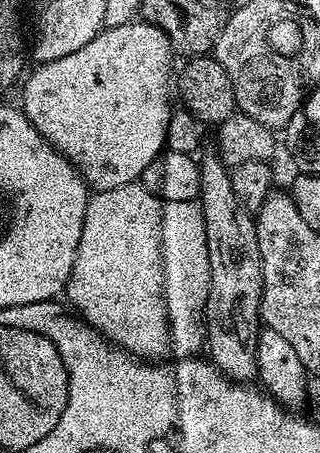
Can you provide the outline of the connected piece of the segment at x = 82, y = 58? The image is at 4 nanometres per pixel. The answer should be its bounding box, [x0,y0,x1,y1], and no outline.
[21,20,173,191]

